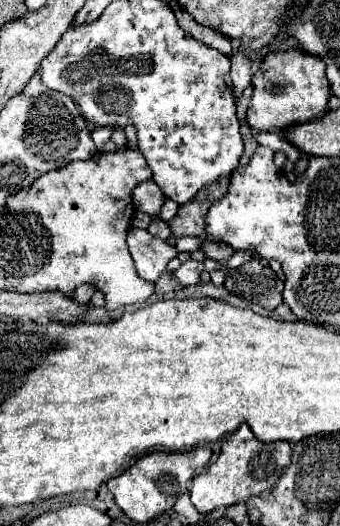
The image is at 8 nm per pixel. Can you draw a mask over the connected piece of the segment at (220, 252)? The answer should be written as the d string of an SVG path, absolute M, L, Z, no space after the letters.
M205 241L201 251L213 261L227 261L233 255L233 249L229 249L229 245L209 245L209 241Z

